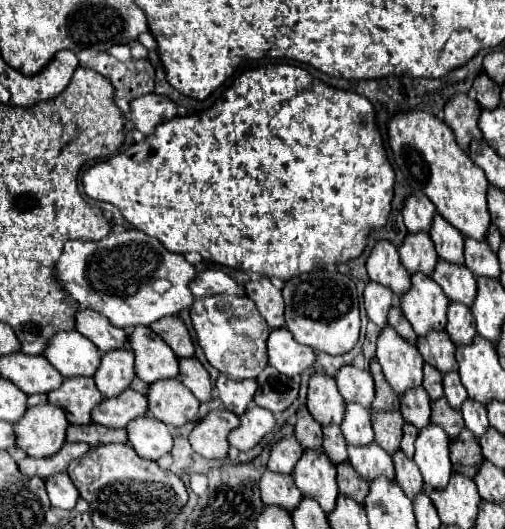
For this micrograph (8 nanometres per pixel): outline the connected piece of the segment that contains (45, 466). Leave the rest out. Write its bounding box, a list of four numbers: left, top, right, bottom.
[19,442,91,478]

